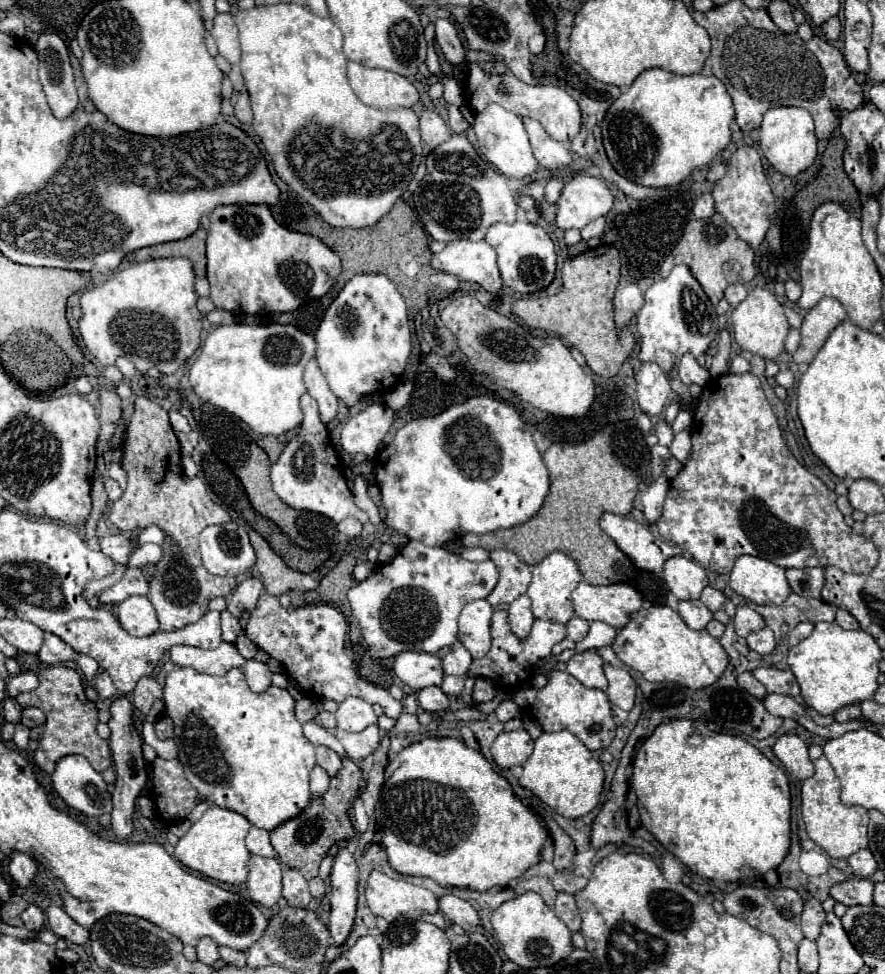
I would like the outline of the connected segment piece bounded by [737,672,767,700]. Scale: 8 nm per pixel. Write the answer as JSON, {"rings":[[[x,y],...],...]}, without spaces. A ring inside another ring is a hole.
{"rings":[[[743,672],[739,678],[737,678],[737,682],[741,684],[741,688],[745,688],[749,694],[753,694],[753,696],[757,696],[759,700],[763,700],[765,696],[767,696],[767,690],[765,690],[765,686],[751,674],[751,672]]]}

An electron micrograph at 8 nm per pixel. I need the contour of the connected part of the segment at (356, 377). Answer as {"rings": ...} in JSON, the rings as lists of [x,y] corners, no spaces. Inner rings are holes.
{"rings":[[[385,274],[353,276],[327,308],[319,330],[315,332],[315,342],[319,368],[338,399],[337,414],[333,419],[340,421],[361,396],[395,386],[405,370],[412,348],[405,300]],[[339,400],[346,406],[338,405]]]}

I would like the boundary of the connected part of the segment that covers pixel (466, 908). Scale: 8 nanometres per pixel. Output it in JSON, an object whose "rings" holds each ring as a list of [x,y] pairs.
{"rings":[[[441,896],[439,898],[439,910],[453,924],[459,924],[463,930],[473,930],[479,924],[477,910],[469,902],[465,902],[457,896]]]}

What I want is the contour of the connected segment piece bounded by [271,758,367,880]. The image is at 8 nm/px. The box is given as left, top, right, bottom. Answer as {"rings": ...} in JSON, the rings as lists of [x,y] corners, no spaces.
{"rings":[[[343,758],[343,766],[331,778],[329,790],[323,796],[313,796],[311,802],[307,804],[307,808],[299,816],[295,816],[295,818],[283,822],[281,826],[277,826],[275,830],[271,830],[271,844],[279,854],[279,862],[289,868],[299,870],[307,880],[315,878],[319,864],[321,864],[323,856],[329,852],[329,848],[333,844],[351,840],[355,836],[355,828],[349,818],[349,808],[353,806],[353,800],[365,790],[365,786],[367,784],[365,784],[361,768],[353,760]]]}

